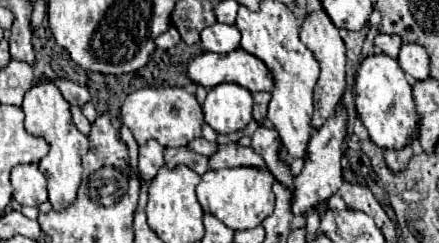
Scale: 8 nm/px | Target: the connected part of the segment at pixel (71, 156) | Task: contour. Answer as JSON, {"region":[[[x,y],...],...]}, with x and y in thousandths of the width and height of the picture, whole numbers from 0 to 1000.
{"region":[[[96,325],[87,350],[59,374],[50,449],[59,465],[59,539],[73,556],[91,556],[114,588],[114,621],[91,654],[91,704],[109,737],[109,811],[123,868],[146,868],[173,819],[173,786],[187,720],[187,638],[205,613],[200,564],[187,556],[159,465],[159,424],[141,399],[118,325]]]}

